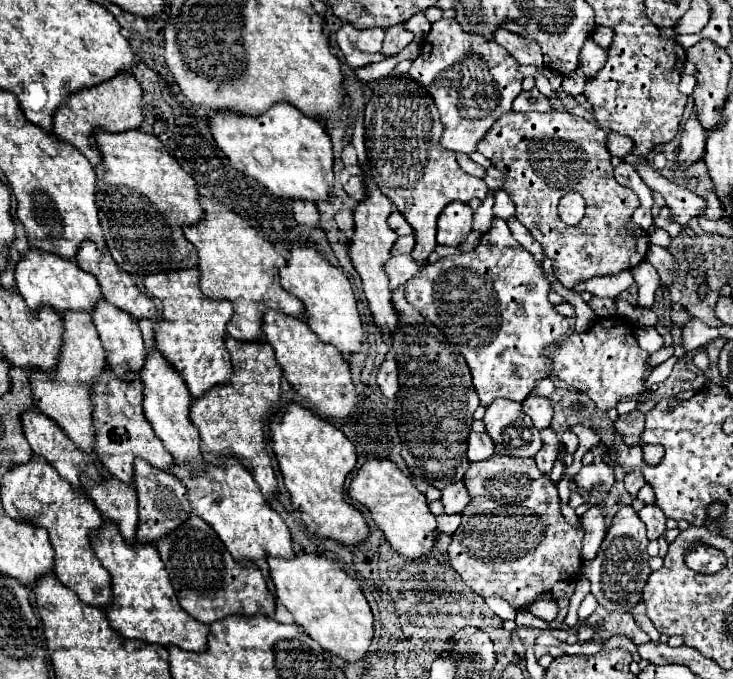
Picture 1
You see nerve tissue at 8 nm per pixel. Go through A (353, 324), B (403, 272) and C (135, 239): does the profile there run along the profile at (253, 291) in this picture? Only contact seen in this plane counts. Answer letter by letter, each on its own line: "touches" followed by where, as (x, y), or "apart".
A: touches (290, 292)
B: apart
C: touches (192, 224)

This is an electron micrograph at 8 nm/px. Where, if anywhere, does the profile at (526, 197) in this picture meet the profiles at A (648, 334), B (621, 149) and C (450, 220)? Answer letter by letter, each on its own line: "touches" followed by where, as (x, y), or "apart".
A: apart
B: touches (605, 147)
C: apart

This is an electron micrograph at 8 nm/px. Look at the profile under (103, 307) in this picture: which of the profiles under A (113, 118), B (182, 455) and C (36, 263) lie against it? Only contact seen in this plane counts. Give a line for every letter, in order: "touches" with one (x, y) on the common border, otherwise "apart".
A: apart
B: touches (143, 362)
C: touches (95, 304)

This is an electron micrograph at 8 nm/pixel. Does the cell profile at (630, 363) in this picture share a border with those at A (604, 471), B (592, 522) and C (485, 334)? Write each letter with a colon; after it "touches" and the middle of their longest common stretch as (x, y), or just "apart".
A: apart
B: apart
C: touches (553, 345)

